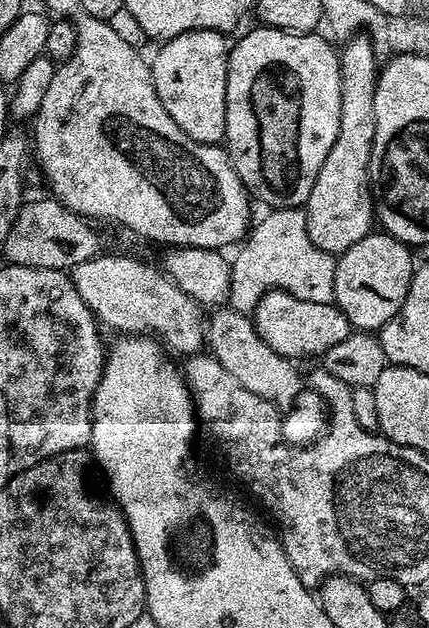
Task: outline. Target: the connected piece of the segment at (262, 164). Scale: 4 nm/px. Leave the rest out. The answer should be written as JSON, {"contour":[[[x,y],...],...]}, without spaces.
{"contour":[[[256,26],[238,44],[234,43],[229,49],[229,69],[227,70],[227,98],[225,99],[225,127],[224,143],[235,170],[246,189],[254,197],[274,208],[301,208],[311,194],[311,186],[315,186],[315,178],[319,178],[319,170],[323,170],[323,161],[327,154],[331,154],[331,146],[335,146],[335,138],[339,134],[339,118],[341,117],[341,57],[338,49],[332,48],[323,37],[318,34],[302,34],[300,32],[284,32],[281,28],[267,28]]]}

